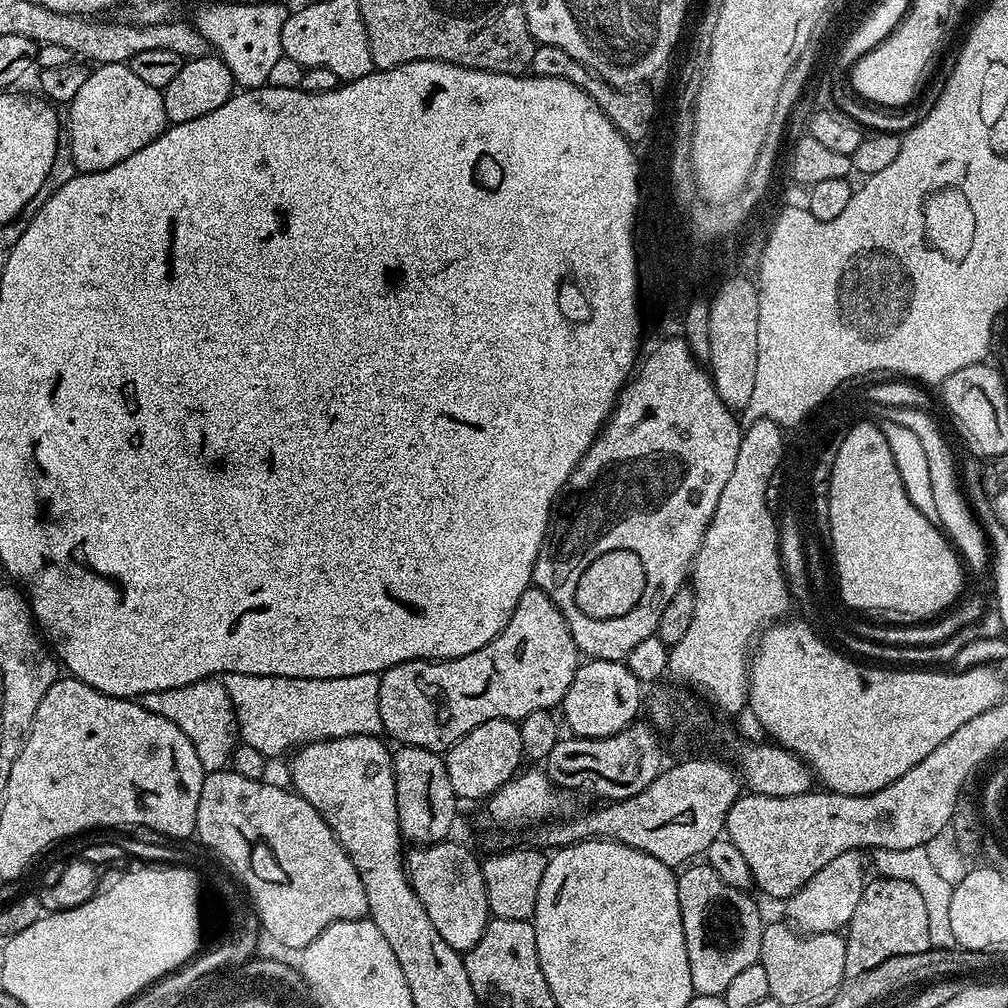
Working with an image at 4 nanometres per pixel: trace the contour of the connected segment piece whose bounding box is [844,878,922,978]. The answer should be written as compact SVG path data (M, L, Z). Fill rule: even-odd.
M887 878L875 879L869 879L865 883L857 909L854 910L853 917L850 918L846 927L846 970L844 974L848 978L855 978L874 970L874 966L886 962L886 958L900 956L900 950L904 950L904 944L900 944L900 926L904 926L902 902L914 896L914 906L916 906L916 902L922 903L922 894L918 894L918 890L914 890L914 886L910 886L910 882Z

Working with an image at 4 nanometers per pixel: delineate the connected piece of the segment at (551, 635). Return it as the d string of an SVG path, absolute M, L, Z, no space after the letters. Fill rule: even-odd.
M529 586L518 598L518 606L506 622L506 626L482 650L466 654L457 660L411 660L398 666L390 666L379 673L378 710L382 718L382 729L389 732L401 745L424 747L439 754L447 753L470 730L491 720L515 720L526 718L526 714L546 712L563 701L570 682L578 667L576 643L564 622L564 616L541 588Z

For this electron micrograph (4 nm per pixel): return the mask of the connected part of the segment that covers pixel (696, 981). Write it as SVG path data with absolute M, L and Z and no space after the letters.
M707 862L685 867L676 881L693 993L723 996L726 986L730 986L730 981L741 970L759 961L765 921L760 921L760 912L748 894L734 886L726 886Z

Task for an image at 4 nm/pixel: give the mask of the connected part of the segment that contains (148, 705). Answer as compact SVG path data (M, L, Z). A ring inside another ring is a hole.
M209 678L178 686L174 690L147 692L139 697L138 702L146 710L174 722L174 726L178 726L178 730L190 738L194 754L198 754L198 762L202 762L205 773L219 772L229 767L232 749L238 743L238 729L234 706L230 702L230 694L226 694L223 679Z

